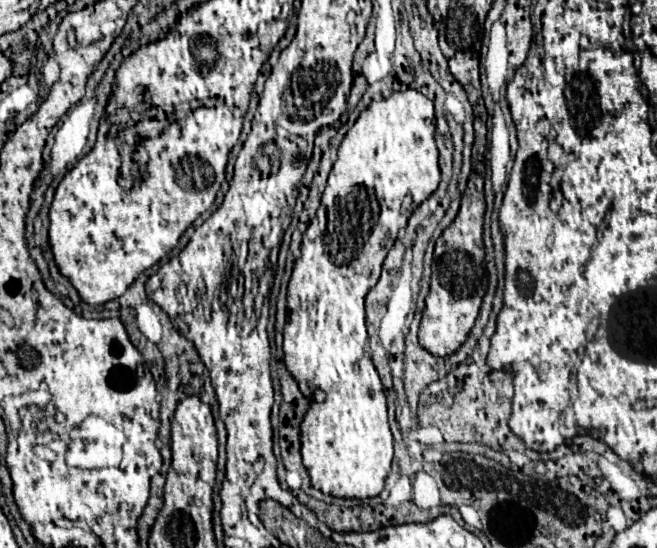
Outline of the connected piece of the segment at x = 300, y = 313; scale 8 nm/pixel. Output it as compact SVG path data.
M402 90L402 92L392 92L388 98L382 100L372 100L372 104L358 116L358 120L354 122L354 126L350 126L350 130L346 132L340 148L338 148L338 160L334 162L334 168L328 176L328 184L326 190L322 194L322 204L326 204L326 212L328 212L328 228L322 234L320 230L306 230L302 236L302 258L294 262L294 270L290 276L287 289L287 322L284 328L284 362L288 372L294 376L294 380L298 382L300 390L304 392L304 396L308 396L308 400L314 398L316 390L322 390L326 394L326 400L322 404L310 404L308 412L300 424L300 454L302 454L302 464L308 470L310 482L314 488L322 490L324 494L332 494L332 496L340 496L340 498L366 498L366 496L378 496L384 488L384 480L390 472L390 462L392 462L392 432L388 426L388 414L386 414L386 396L382 390L382 382L380 376L372 364L372 360L364 358L364 342L368 340L368 332L366 332L366 310L364 310L364 298L370 292L370 288L378 282L380 278L380 268L382 262L388 254L388 250L392 248L396 234L400 230L400 224L404 224L402 220L402 202L408 194L412 194L412 210L426 200L440 182L440 168L438 168L438 148L434 142L434 132L436 132L436 118L434 118L434 104L432 100L428 100L424 94L416 92L416 90Z

